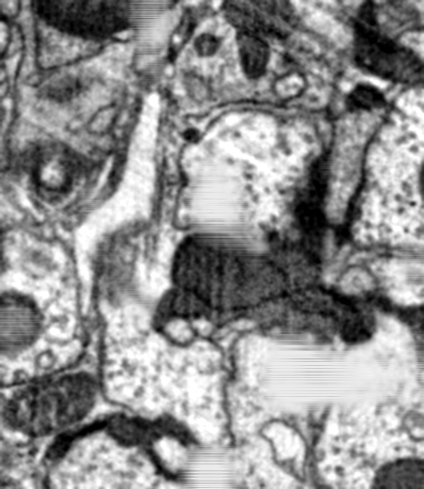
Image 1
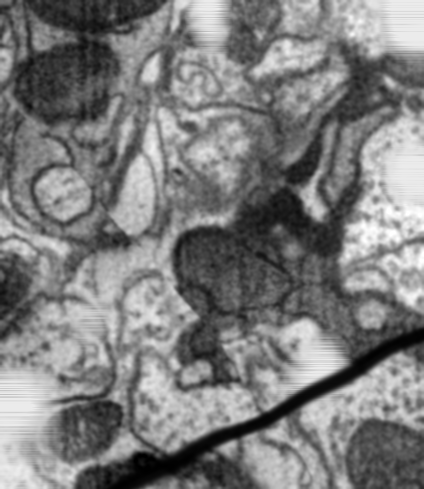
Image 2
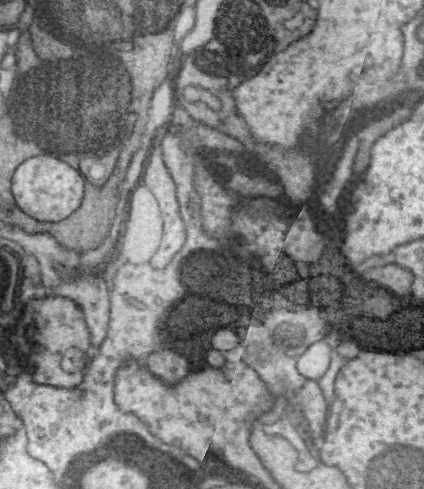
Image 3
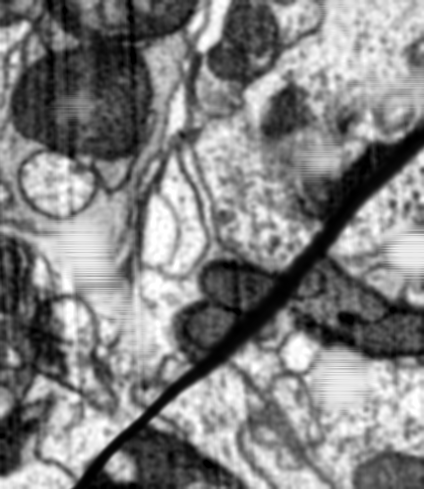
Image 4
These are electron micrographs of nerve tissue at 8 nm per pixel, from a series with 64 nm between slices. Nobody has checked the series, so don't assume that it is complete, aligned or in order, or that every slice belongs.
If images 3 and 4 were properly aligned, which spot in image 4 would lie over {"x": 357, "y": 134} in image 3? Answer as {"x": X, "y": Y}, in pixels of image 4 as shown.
{"x": 369, "y": 164}

